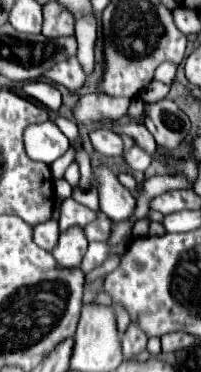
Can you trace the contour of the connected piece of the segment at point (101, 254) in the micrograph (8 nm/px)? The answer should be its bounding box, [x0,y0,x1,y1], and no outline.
[80,242,110,274]

